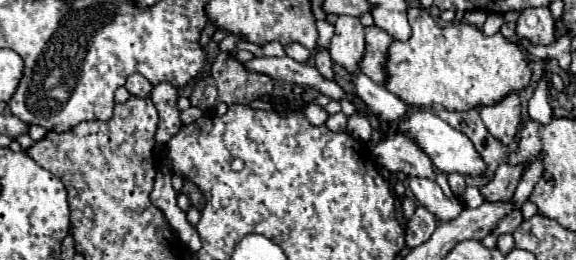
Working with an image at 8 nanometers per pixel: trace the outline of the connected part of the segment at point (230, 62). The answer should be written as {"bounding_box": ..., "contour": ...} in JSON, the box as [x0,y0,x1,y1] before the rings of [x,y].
{"bounding_box":[190,51,272,109],"contour":[[[220,51],[212,69],[210,69],[212,77],[202,77],[198,79],[190,103],[194,107],[202,107],[204,109],[204,89],[214,85],[218,89],[218,103],[226,103],[226,105],[248,105],[254,99],[260,99],[264,95],[268,95],[272,91],[272,79],[264,73],[256,73],[256,71],[248,71],[244,67],[244,61],[234,59],[232,53],[228,51]]]}

